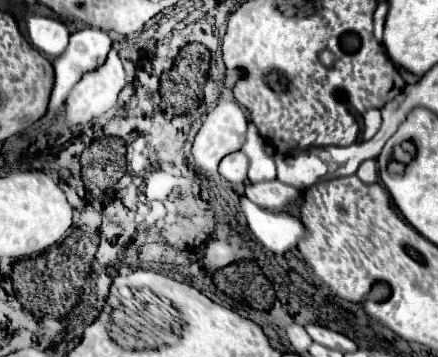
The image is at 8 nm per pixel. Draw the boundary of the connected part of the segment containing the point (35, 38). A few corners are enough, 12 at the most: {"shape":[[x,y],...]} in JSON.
{"shape":[[28,16],[28,38],[56,58],[70,32],[61,20]]}

